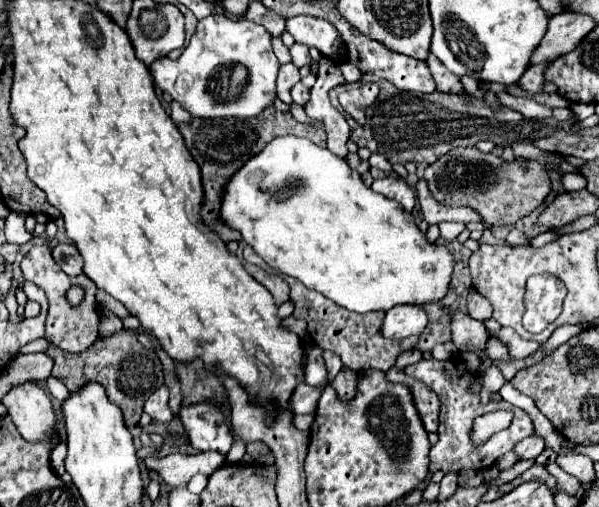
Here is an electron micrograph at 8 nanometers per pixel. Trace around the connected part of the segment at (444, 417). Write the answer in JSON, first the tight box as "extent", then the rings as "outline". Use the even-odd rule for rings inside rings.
{"extent":[403,360,533,472],"outline":[[[421,360],[421,362],[413,364],[413,366],[407,366],[403,372],[413,376],[415,380],[421,380],[425,386],[429,386],[433,392],[437,392],[437,396],[441,400],[441,416],[439,416],[439,430],[437,430],[439,432],[439,442],[429,452],[429,456],[431,456],[429,470],[431,472],[435,472],[435,470],[443,470],[443,472],[455,470],[455,472],[459,472],[463,468],[473,468],[473,470],[489,468],[489,466],[493,466],[493,462],[499,456],[509,452],[515,446],[515,442],[519,442],[521,438],[533,434],[533,422],[527,416],[527,412],[523,412],[521,408],[513,408],[507,402],[499,402],[499,404],[489,402],[487,406],[481,406],[479,396],[469,392],[469,384],[471,384],[473,376],[465,368],[465,364],[461,364],[459,360],[447,360],[447,362]],[[493,410],[511,410],[513,412],[513,422],[511,422],[511,426],[507,430],[501,430],[501,432],[493,434],[491,444],[483,444],[483,446],[475,448],[471,444],[471,438],[469,438],[471,424],[473,424],[473,420],[477,416],[483,416],[483,414],[493,412]]]}

